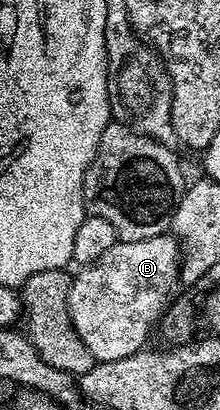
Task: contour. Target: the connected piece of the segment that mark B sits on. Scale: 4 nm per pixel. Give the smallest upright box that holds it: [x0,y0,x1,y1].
[69,234,181,363]

